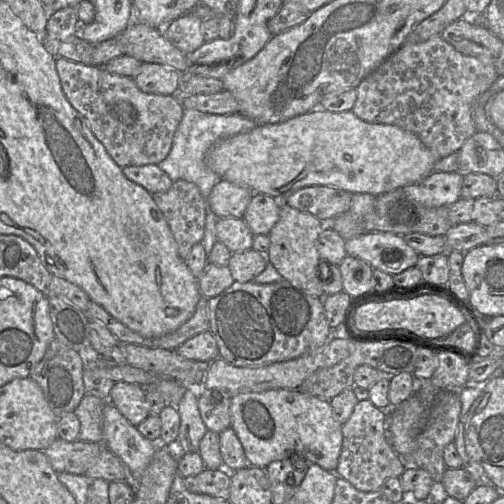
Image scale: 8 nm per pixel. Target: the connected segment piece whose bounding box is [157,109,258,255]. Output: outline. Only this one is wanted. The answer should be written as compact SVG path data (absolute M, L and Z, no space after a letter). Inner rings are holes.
M184 109L183 117L173 137L172 147L167 157L157 164L173 182L187 180L198 187L204 199L206 210L205 232L201 243L207 255L211 252L213 245L217 241L215 228L218 220L211 210L209 197L214 185L222 179L207 166L206 158L210 150L219 141L237 134L249 132L257 125L255 121L238 113L220 115L203 113L195 109Z

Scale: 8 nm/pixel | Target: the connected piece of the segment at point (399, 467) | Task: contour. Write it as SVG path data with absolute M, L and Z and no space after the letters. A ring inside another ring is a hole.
M368 399L358 401L349 419L342 424L342 449L335 473L363 492L377 491L386 479L399 478L406 469L386 436L386 417L386 411L377 408Z

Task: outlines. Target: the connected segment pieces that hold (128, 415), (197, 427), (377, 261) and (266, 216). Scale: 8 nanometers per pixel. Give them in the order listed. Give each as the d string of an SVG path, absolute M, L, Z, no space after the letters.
M115 382L108 400L133 426L139 425L150 415L145 388L138 384Z
M193 390L185 391L176 410L180 416L179 452L196 453L207 428L200 416L197 397Z
M366 232L345 241L347 255L362 259L370 264L373 269L379 269L392 276L400 274L410 267L417 265L420 255L411 248L404 237L391 232Z
M253 193L243 215L254 235L269 235L279 220L281 202L262 193Z

